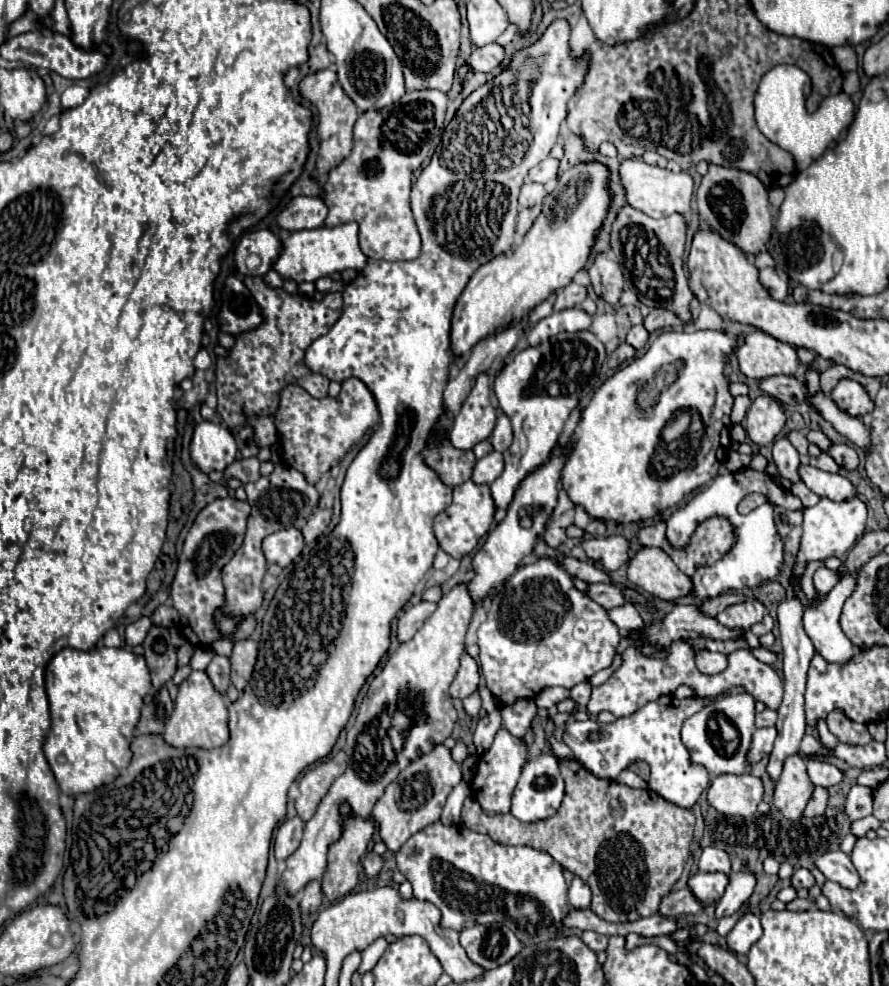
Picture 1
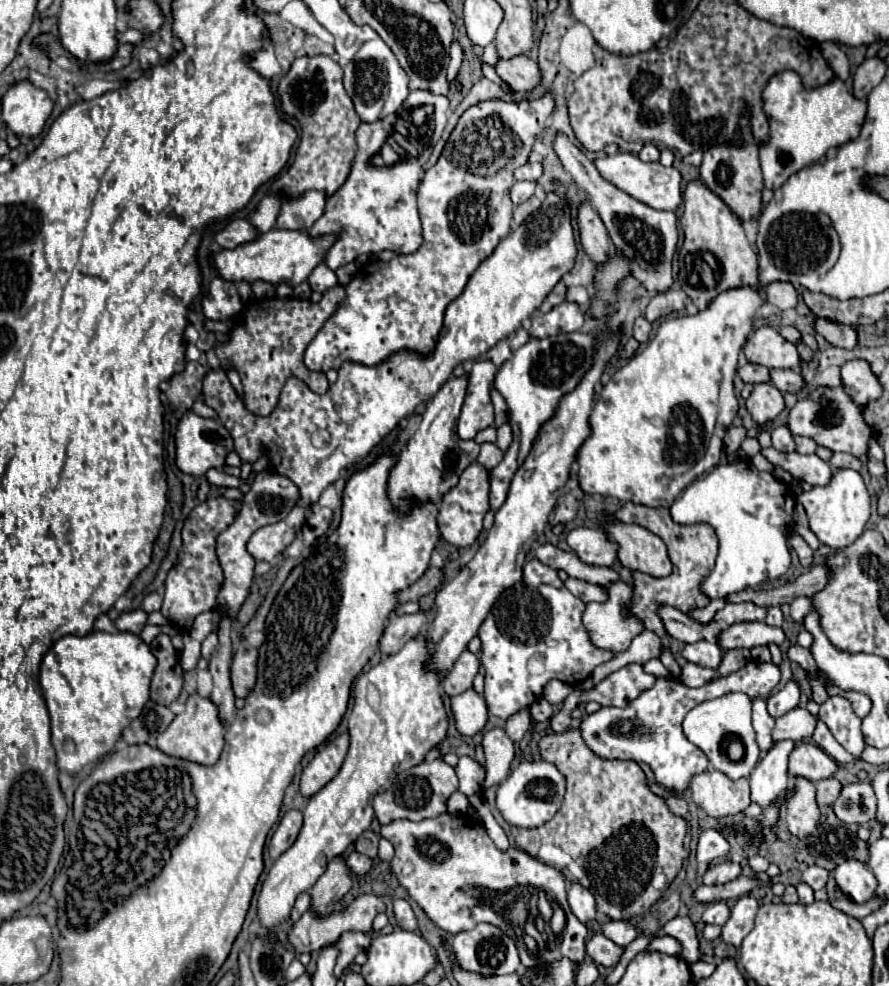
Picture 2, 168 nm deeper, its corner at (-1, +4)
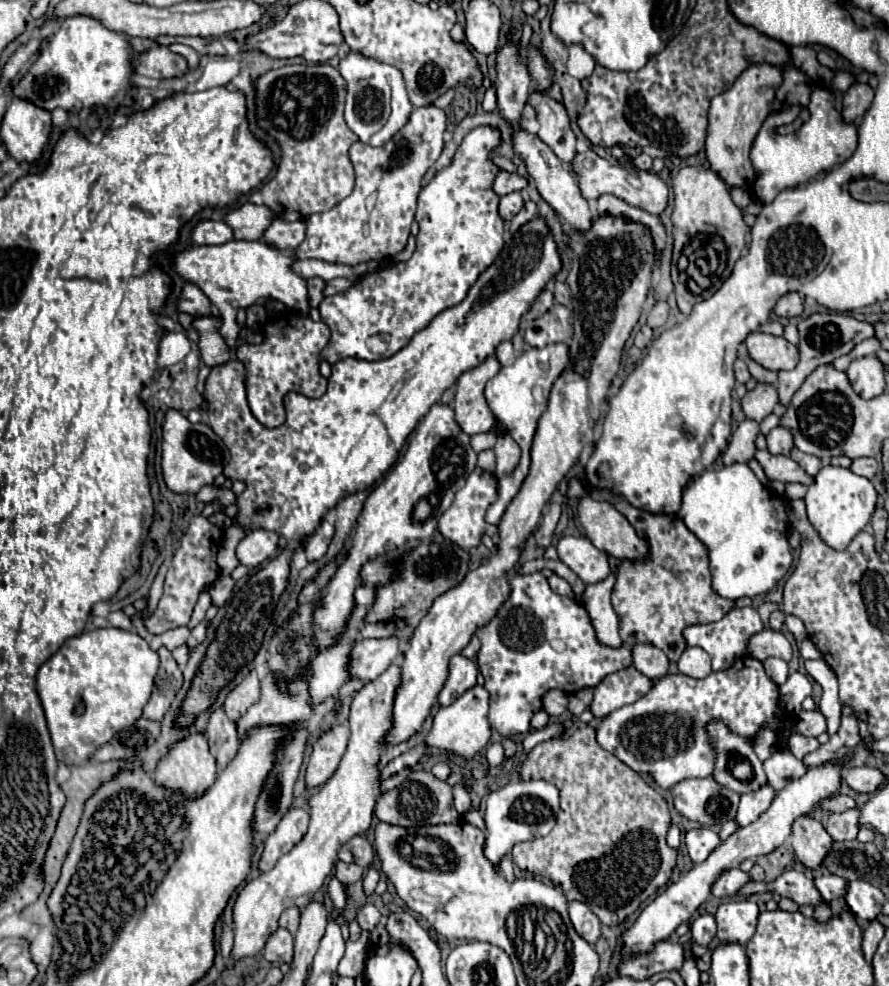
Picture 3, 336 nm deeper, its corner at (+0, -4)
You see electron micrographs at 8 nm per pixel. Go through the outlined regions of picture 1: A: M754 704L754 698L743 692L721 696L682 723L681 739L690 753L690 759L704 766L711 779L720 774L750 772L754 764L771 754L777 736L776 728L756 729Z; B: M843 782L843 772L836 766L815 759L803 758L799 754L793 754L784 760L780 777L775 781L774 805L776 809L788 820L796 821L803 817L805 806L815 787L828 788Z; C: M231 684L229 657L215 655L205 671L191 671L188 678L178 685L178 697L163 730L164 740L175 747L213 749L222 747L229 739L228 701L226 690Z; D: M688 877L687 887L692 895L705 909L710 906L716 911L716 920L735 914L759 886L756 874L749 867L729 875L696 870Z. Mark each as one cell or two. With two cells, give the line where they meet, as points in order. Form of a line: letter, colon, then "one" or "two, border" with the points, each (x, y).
A: two, border (756, 729), (751, 735), (745, 756), (745, 760), (751, 766)
B: two, border (806, 758), (807, 775), (815, 786)
C: two, border (205, 670), (211, 683), (224, 694)
D: two, border (729, 875), (725, 890), (713, 908)

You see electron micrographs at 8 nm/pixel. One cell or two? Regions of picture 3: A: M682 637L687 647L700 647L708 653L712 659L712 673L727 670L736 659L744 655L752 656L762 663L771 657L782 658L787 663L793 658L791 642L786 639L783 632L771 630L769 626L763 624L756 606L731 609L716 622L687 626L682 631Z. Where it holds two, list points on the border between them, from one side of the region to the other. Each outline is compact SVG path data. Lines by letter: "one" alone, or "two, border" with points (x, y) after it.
A: two, border (766, 626), (748, 639), (745, 646), (745, 654)

